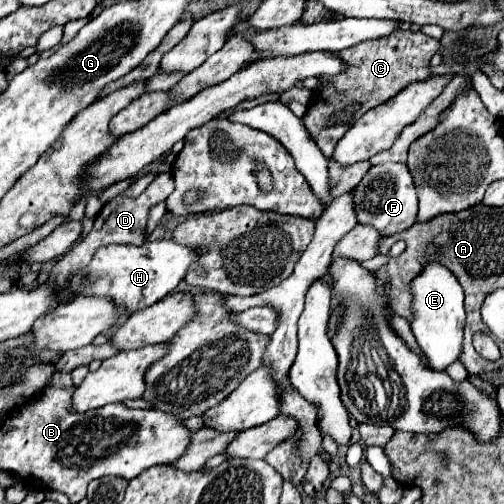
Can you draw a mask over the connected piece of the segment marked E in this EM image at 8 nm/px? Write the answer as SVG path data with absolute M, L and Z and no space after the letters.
M430 263L424 271L412 281L414 293L414 321L412 333L416 337L418 347L422 349L428 367L434 371L444 371L448 365L460 359L462 339L464 339L464 291L456 277L442 265Z

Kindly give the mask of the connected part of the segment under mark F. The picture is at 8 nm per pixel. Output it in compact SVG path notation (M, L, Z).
M384 163L370 167L368 175L358 183L354 193L358 223L374 225L384 237L400 233L414 225L416 213L418 213L418 193L414 179L408 171L408 165L404 163Z

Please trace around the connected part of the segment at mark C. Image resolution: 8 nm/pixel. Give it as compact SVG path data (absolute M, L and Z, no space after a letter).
M406 29L406 31L396 31L396 35L376 39L372 43L358 43L356 47L344 49L342 59L350 63L350 69L334 77L320 77L328 81L330 87L324 87L318 93L318 97L304 115L304 125L318 143L324 157L332 157L336 143L350 129L350 123L332 123L332 119L352 119L352 123L356 123L368 109L388 101L408 83L428 79L430 75L428 65L432 55L438 51L438 47L440 47L438 39L424 35L422 31Z

